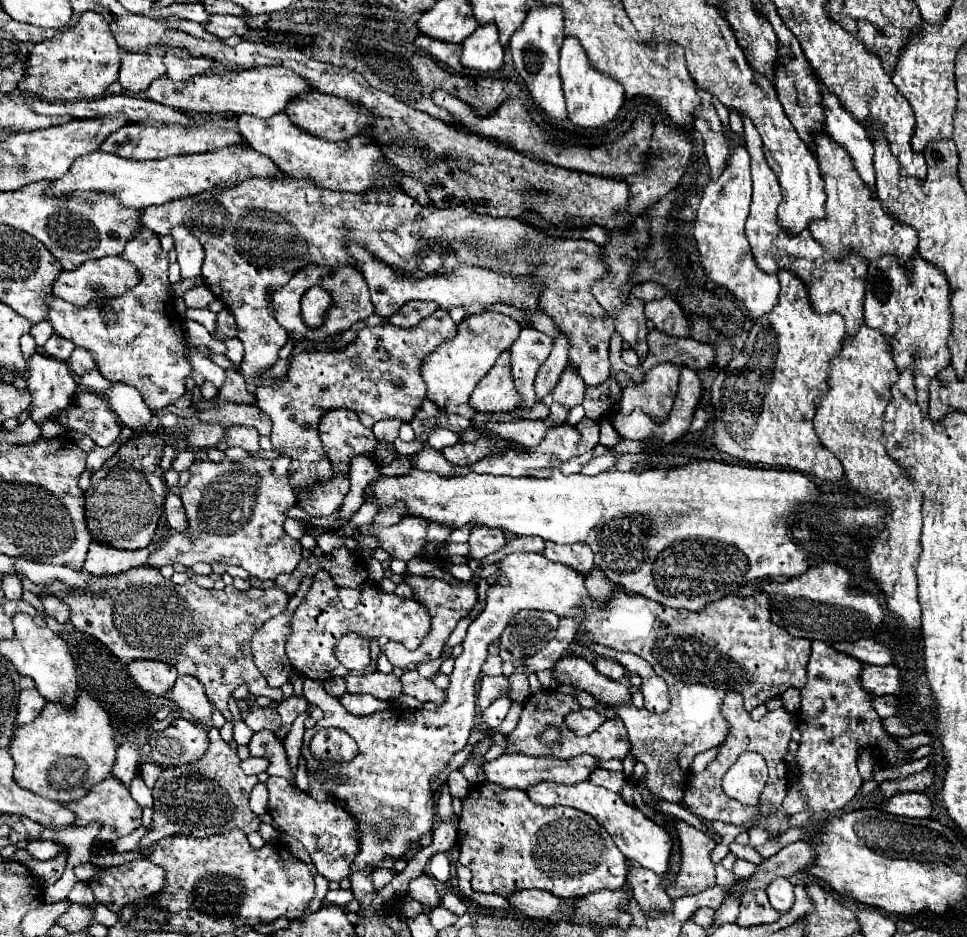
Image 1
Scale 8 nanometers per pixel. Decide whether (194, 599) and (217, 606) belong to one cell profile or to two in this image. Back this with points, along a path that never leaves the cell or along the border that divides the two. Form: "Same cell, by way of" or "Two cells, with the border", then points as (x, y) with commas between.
Same cell, by way of (200, 605)

